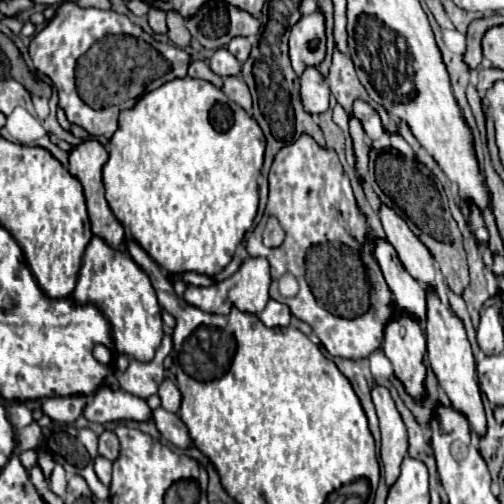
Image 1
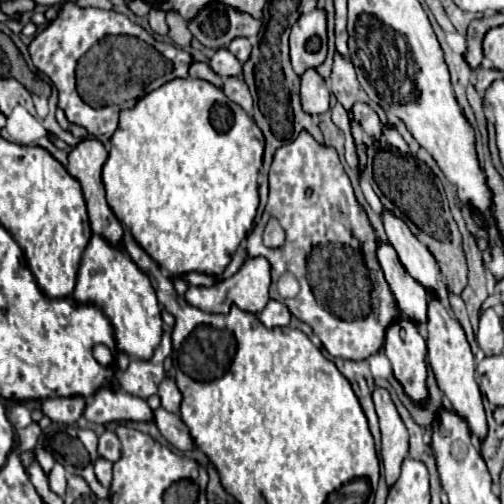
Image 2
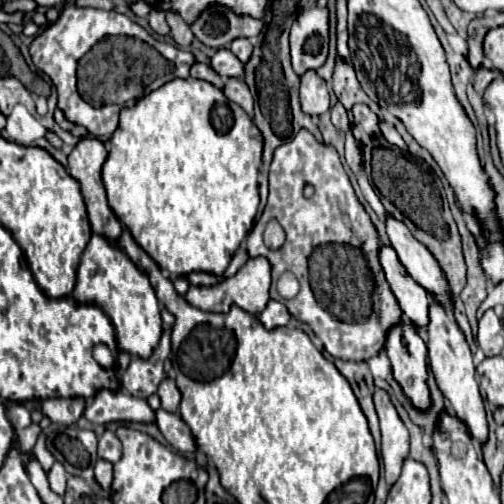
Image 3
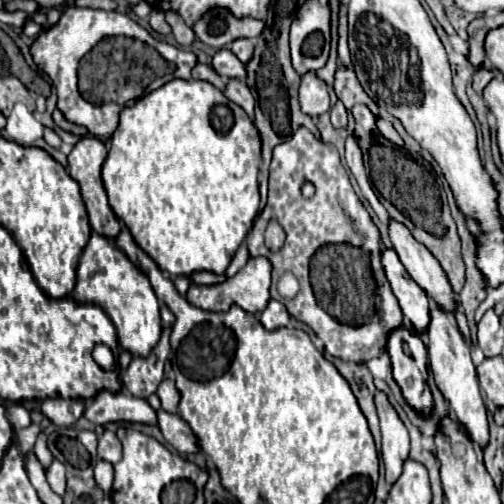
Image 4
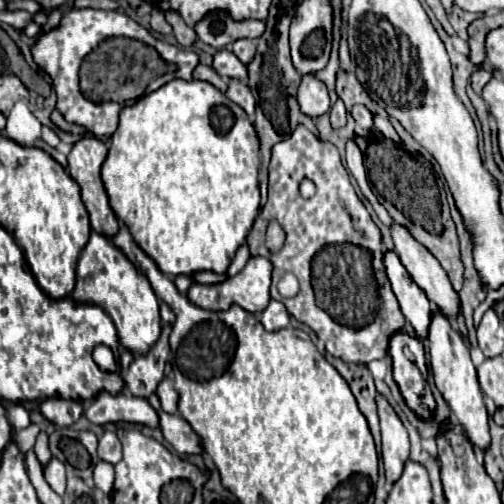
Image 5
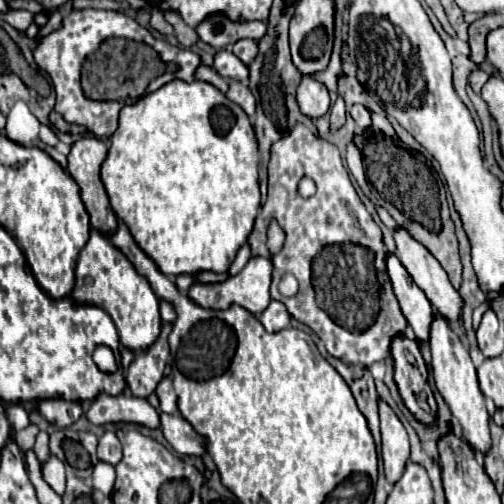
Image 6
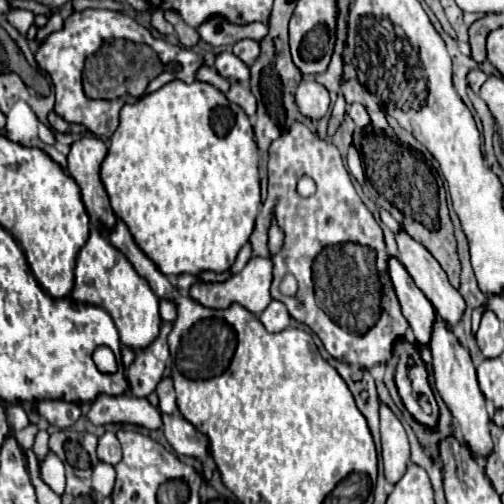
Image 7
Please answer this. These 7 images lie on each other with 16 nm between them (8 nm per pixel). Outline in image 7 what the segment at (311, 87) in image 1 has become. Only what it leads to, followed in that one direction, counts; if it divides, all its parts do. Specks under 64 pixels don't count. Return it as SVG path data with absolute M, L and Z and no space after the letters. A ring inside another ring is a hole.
M302 82L296 90L296 106L302 116L310 120L320 120L328 114L330 108L328 90L318 82Z

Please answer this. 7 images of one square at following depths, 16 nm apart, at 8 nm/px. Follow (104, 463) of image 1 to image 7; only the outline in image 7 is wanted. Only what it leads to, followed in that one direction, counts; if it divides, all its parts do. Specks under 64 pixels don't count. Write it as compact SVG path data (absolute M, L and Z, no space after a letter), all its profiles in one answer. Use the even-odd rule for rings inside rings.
M98 462L92 470L92 490L102 494L102 496L110 496L112 488L114 488L114 468L110 464Z

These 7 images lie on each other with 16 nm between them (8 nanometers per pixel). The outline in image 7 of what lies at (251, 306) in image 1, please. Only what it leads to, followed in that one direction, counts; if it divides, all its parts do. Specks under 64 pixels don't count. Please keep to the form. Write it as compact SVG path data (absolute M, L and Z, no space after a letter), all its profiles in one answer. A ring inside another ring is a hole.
M250 258L250 262L244 266L242 272L234 274L226 282L210 284L210 282L198 282L190 288L190 296L208 308L228 308L230 304L238 302L252 314L260 314L270 304L270 284L272 284L272 260L270 258Z

